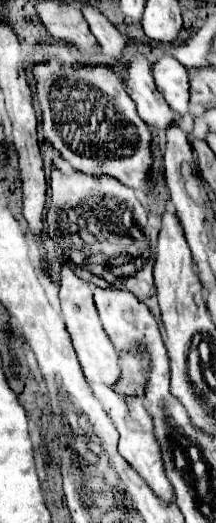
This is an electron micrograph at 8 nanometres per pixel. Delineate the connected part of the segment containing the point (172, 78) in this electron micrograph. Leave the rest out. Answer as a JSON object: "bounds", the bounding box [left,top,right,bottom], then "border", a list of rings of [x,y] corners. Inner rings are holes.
{"bounds":[152,55,188,115],"border":[[[164,55],[152,65],[152,77],[156,83],[156,89],[164,95],[166,103],[178,111],[178,115],[184,115],[188,111],[188,73],[182,63],[178,63],[174,57]]]}

